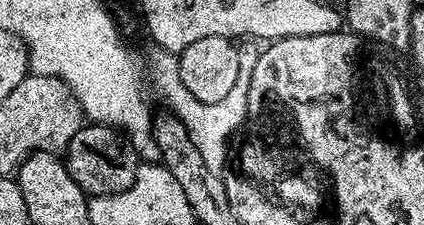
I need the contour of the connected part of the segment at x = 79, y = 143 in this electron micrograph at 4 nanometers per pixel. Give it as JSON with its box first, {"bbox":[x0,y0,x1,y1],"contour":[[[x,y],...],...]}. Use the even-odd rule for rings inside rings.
{"bbox":[63,125,139,197],"contour":[[[83,125],[65,148],[63,162],[75,185],[79,185],[79,189],[83,189],[89,197],[121,194],[130,190],[136,181],[139,166],[137,151],[128,138],[116,127],[100,125]]]}

